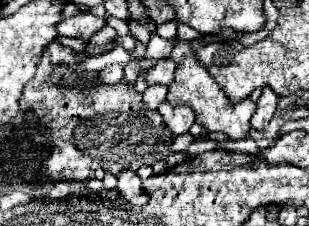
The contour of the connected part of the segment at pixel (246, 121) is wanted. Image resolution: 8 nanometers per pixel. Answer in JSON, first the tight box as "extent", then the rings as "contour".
{"extent":[166,42,256,140],"contour":[[[178,42],[176,48],[170,54],[172,60],[178,62],[176,66],[176,76],[174,76],[174,84],[168,88],[168,96],[166,100],[172,106],[180,106],[180,104],[188,104],[194,114],[196,114],[196,122],[206,130],[206,132],[222,132],[226,134],[230,140],[246,140],[250,134],[250,118],[256,112],[256,104],[246,98],[236,106],[230,106],[224,92],[220,90],[220,86],[214,82],[214,78],[208,74],[208,70],[194,60],[192,50],[188,48],[188,42]]]}

